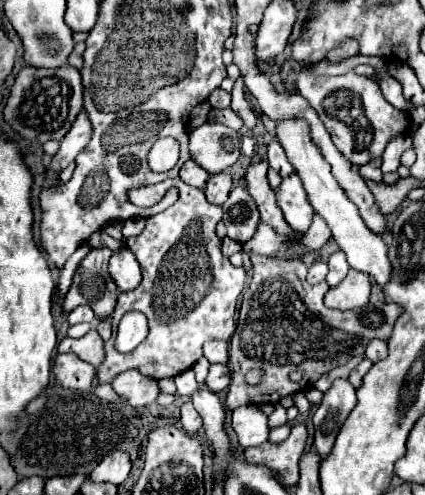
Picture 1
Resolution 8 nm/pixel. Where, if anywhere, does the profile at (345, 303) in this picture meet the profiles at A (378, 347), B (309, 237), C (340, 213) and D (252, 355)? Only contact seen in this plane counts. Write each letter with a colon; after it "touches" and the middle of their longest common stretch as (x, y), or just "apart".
A: apart
B: apart
C: touches (363, 272)
D: touches (340, 308)

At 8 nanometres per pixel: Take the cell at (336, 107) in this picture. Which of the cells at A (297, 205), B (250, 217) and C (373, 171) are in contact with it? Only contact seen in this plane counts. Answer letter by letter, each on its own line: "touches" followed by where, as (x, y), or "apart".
A: apart
B: apart
C: touches (369, 161)

